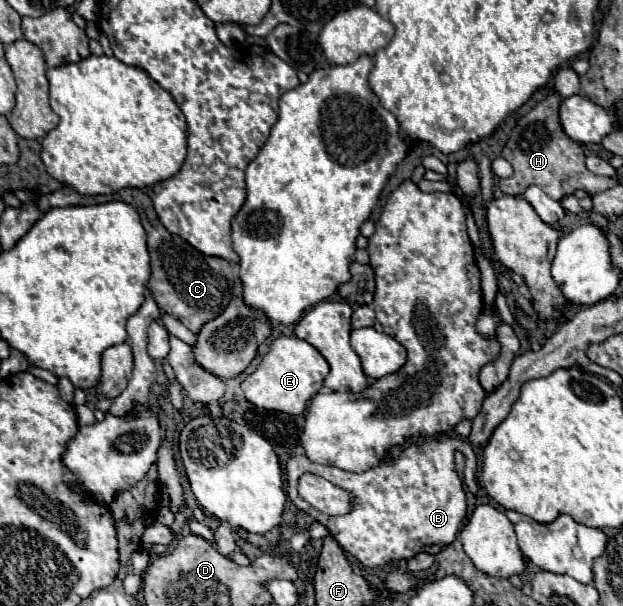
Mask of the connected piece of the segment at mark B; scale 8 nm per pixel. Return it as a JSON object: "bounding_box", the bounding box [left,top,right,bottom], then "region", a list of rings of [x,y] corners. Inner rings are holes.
{"bounding_box":[285,435,471,567],"region":[[[437,435],[437,437],[427,437],[423,443],[411,443],[403,449],[401,455],[397,457],[385,457],[379,465],[363,471],[363,473],[349,473],[337,467],[323,467],[317,463],[311,463],[305,455],[295,455],[287,461],[285,473],[287,473],[287,493],[289,499],[297,505],[297,509],[305,511],[311,515],[315,521],[325,525],[333,539],[349,553],[353,555],[359,563],[367,567],[381,567],[387,565],[387,561],[399,561],[399,559],[411,559],[421,551],[429,553],[439,553],[443,547],[451,545],[457,537],[457,531],[461,527],[461,521],[465,519],[467,507],[465,507],[465,491],[463,483],[455,471],[455,457],[453,453],[457,449],[471,449],[469,441],[457,435]],[[303,473],[317,473],[325,479],[331,479],[333,483],[355,483],[355,505],[353,511],[341,517],[329,517],[325,513],[319,513],[317,509],[309,507],[299,495],[297,495],[297,481]]]}

